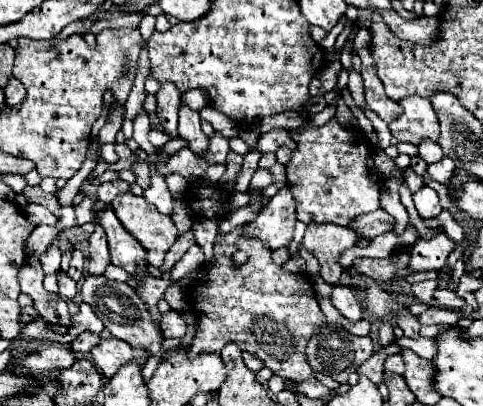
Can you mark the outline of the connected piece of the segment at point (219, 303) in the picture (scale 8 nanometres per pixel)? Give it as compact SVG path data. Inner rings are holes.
M242 227L226 235L216 235L214 263L206 267L208 281L188 289L188 303L200 319L188 357L196 357L202 351L220 353L232 341L242 351L260 359L274 375L288 381L314 379L314 371L306 361L306 345L326 317L320 311L312 283L302 273L290 273L282 265L276 265L270 253L264 241L244 237ZM236 249L250 255L248 263L240 269L232 269L230 257Z

